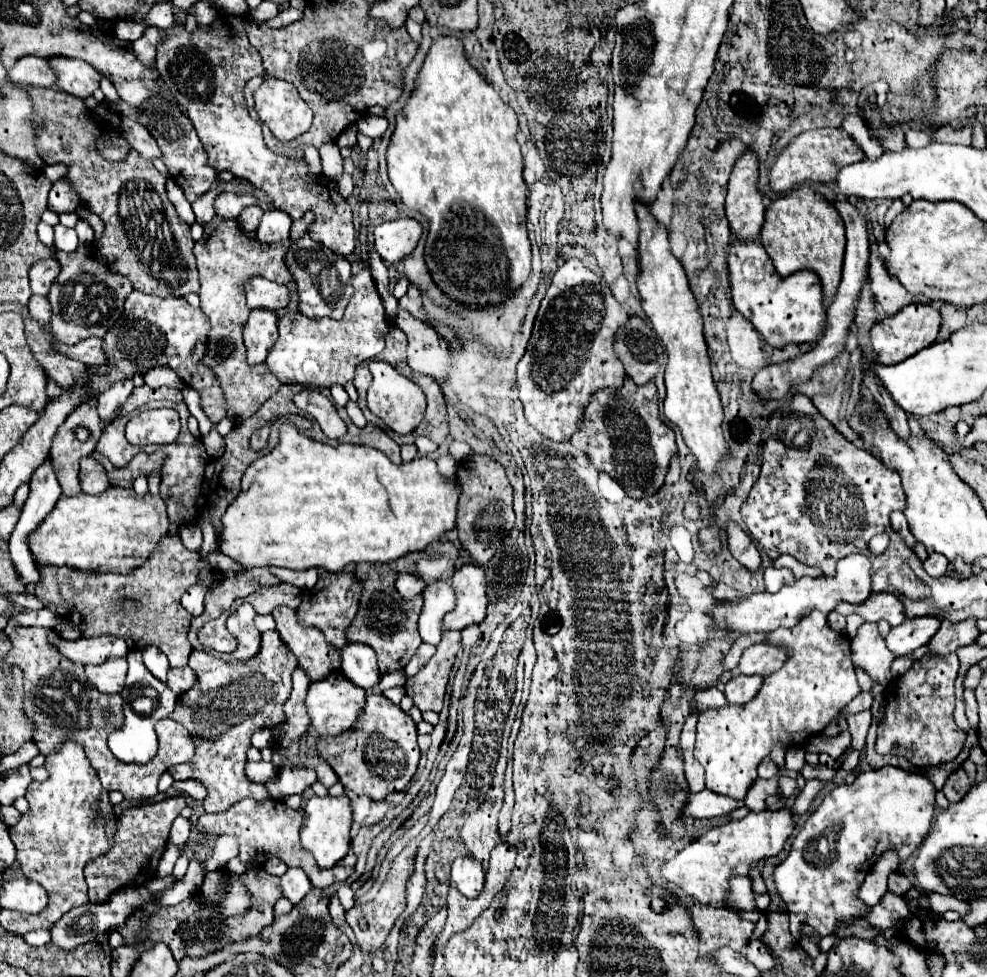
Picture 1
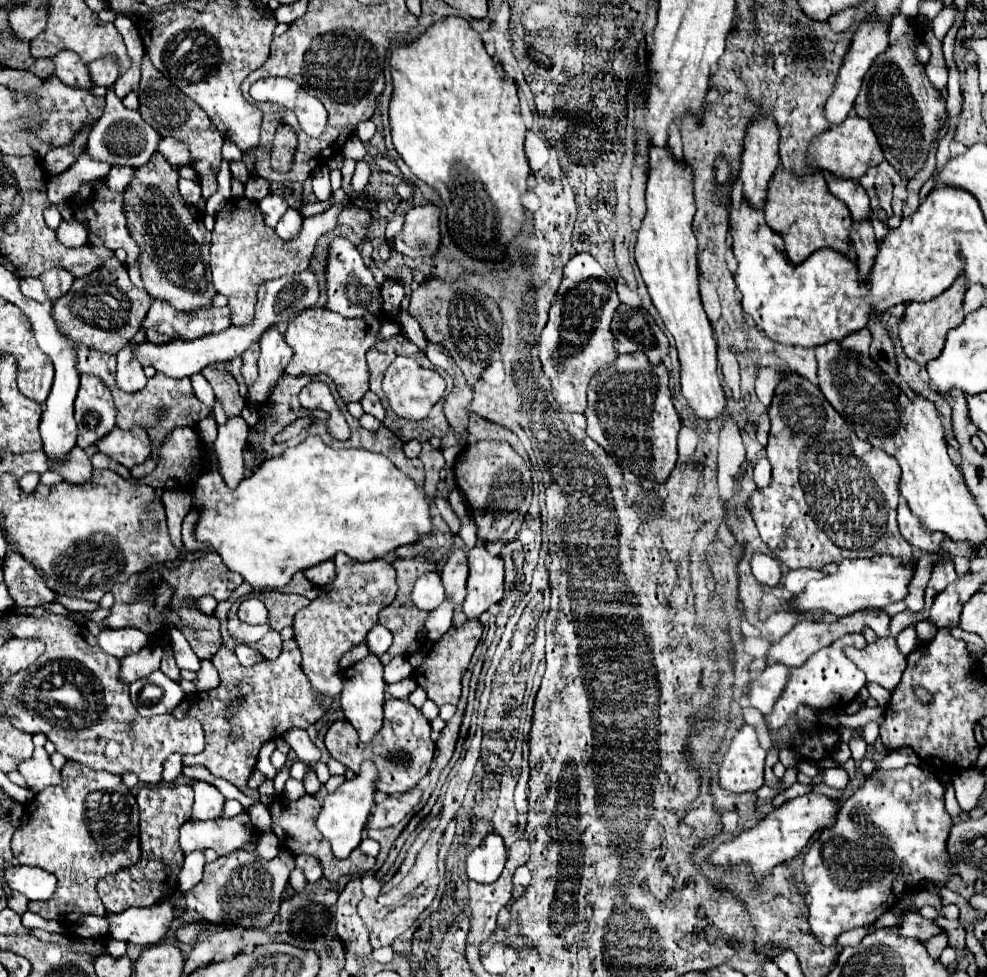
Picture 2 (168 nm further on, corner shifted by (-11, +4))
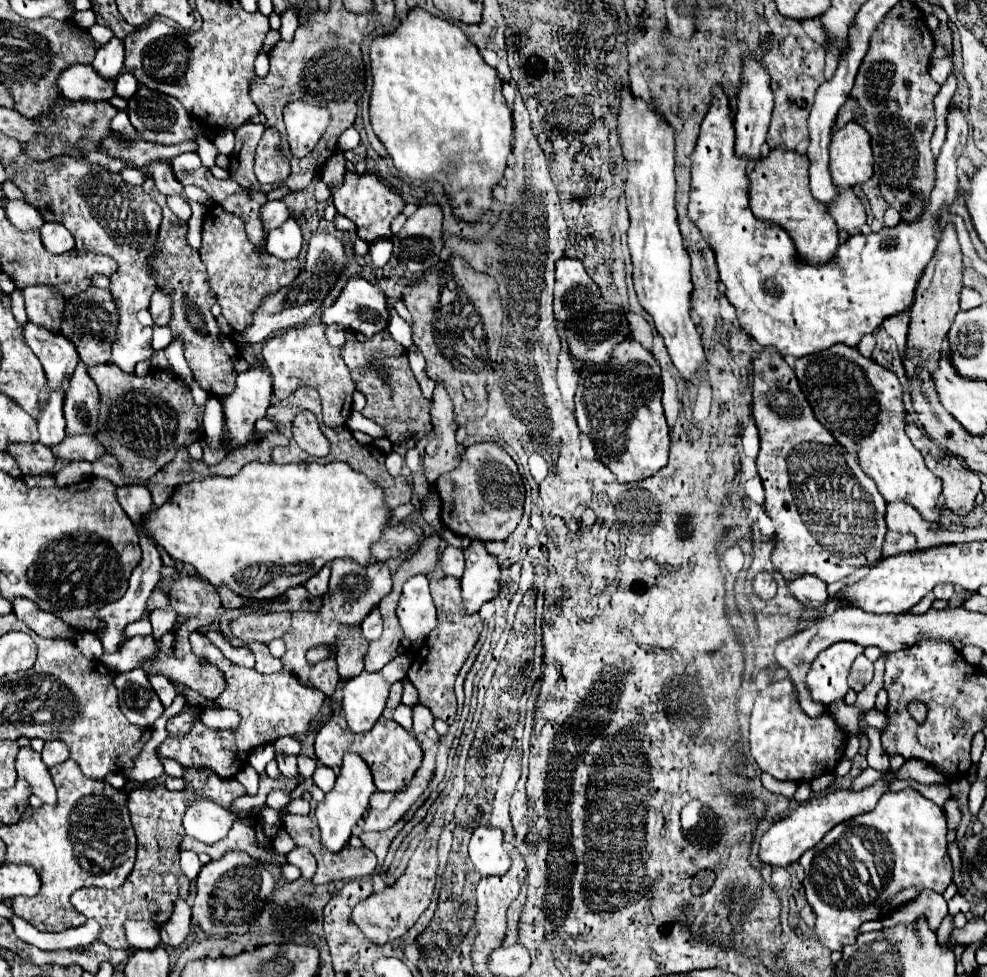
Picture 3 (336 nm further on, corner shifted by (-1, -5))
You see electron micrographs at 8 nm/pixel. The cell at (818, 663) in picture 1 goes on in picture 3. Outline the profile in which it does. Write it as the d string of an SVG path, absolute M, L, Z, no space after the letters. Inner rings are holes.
M839 642L823 650L811 664L811 670L805 678L811 698L825 706L835 700L843 700L849 692L849 668L859 654L863 654L863 648L851 642Z

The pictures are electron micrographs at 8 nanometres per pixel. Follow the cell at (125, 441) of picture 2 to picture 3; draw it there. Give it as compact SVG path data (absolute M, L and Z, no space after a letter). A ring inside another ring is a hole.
M67 436L63 444L57 444L51 448L59 460L89 460L95 462L103 454L107 454L107 448L99 442L97 436Z

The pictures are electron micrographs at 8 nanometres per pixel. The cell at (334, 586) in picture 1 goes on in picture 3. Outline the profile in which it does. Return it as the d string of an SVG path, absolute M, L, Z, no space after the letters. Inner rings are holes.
M333 560L331 562L331 580L329 580L329 592L323 596L323 606L319 612L293 612L291 628L283 636L287 652L281 658L283 668L289 670L293 676L299 680L311 682L315 688L319 688L325 696L333 696L339 674L337 674L337 662L335 662L335 652L337 652L337 632L341 626L347 628L357 628L365 620L365 616L377 608L381 598L385 598L391 592L391 572L387 566L373 562L367 568L359 568L359 564L351 560ZM325 646L333 650L329 658L311 664L305 654L309 648Z

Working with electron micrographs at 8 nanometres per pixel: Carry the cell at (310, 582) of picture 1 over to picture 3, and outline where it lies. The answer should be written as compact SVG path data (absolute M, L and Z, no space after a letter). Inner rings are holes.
M323 568L321 572L317 572L311 580L307 580L303 586L313 594L313 596L323 596L327 592L327 584L329 584L329 568Z

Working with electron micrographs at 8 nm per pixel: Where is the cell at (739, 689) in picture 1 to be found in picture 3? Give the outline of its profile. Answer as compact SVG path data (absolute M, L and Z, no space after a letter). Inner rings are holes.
M787 678L771 682L765 690L757 694L751 712L751 756L763 772L771 774L777 780L809 782L813 778L833 772L833 768L843 758L847 736L829 714L823 714L815 720L809 718L795 704L793 690L795 686Z

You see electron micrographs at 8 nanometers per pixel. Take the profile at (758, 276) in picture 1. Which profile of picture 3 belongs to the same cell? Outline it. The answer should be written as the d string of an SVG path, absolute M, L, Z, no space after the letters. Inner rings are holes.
M715 88L715 92L713 92L713 94L715 94L713 104L711 104L711 108L709 108L707 116L705 116L705 118L703 118L703 122L701 122L701 136L699 136L699 140L697 140L697 148L695 148L693 158L691 158L691 160L693 160L693 168L691 168L691 200L689 200L689 218L697 224L697 228L699 228L699 230L701 230L701 234L703 234L703 238L709 242L709 246L713 248L713 252L715 252L715 256L717 256L717 266L719 266L721 282L727 286L727 294L725 294L725 296L729 296L729 302L737 308L737 318L739 318L741 328L743 328L743 330L745 330L753 340L757 340L761 346L773 346L773 348L777 348L777 352L779 352L781 356L791 354L791 356L795 356L795 358L803 358L803 356L807 356L807 354L815 354L815 352L827 350L827 348L831 348L833 344L857 346L857 344L859 344L859 340L861 340L865 334L875 332L875 330L881 326L881 322L883 322L885 318L889 318L889 316L895 316L895 314L901 314L901 312L909 310L909 308L911 308L911 304L913 304L913 298L915 298L917 282L921 280L923 270L925 270L927 262L933 258L933 254L935 254L935 250L937 250L937 244L939 244L939 240L935 238L935 228L939 226L939 218L941 218L943 206L947 206L947 208L949 208L949 204L953 204L953 202L957 200L957 186L959 186L959 184L957 184L957 174L955 174L955 168L957 168L957 166L955 166L955 162L957 162L957 158L959 158L959 154L961 154L963 146L965 146L965 140L967 140L967 120L965 120L965 116L963 116L959 110L951 110L951 112L947 114L947 138L945 138L945 144L943 144L943 148L941 148L941 154L937 156L937 178L935 178L935 188L933 188L933 192L931 192L931 196L929 196L929 200L927 200L927 204L925 204L925 210L923 210L923 214L921 214L919 218L915 218L913 222L905 222L905 220L903 220L903 222L901 222L901 224L897 224L895 228L883 228L881 232L849 236L849 240L847 240L845 244L841 244L841 246L839 246L841 254L837 252L833 260L829 260L829 262L825 262L825 264L817 264L817 266L803 266L803 264L795 264L795 246L791 244L791 238L789 238L787 234L783 234L779 226L773 226L773 224L761 222L761 220L757 220L757 218L751 214L751 208L749 208L749 178L747 178L747 162L745 162L745 160L735 158L735 150L733 150L735 130L733 130L733 122L731 122L731 108L729 108L729 102L727 102L727 98L725 98L725 94L723 94L723 90L721 90L721 88Z

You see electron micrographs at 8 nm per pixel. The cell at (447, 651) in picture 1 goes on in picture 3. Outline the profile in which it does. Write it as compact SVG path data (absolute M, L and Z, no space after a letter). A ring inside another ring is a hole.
M445 576L441 580L431 580L431 596L437 606L437 628L431 630L431 634L427 636L427 642L417 652L413 664L407 672L407 678L419 692L419 704L427 706L435 716L439 716L447 722L453 722L455 710L457 710L453 684L455 684L457 672L461 670L461 666L467 660L469 652L473 650L475 642L479 640L483 622L481 622L479 614L467 616L463 612L463 608L459 604L459 596L461 596L459 580L455 580L451 576Z

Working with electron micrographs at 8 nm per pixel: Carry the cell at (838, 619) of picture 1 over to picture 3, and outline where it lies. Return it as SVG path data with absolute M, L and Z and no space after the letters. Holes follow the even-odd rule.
M930 592L918 604L912 607L908 613L923 614L931 608L935 600L936 597L934 596L933 592Z

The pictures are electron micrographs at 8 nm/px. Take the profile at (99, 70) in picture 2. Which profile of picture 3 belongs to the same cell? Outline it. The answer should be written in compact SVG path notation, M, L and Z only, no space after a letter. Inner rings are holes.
M111 38L107 44L103 44L97 54L95 60L91 62L91 66L95 68L95 72L105 78L105 80L115 80L121 72L121 64L123 64L123 50L121 50L121 40L119 38Z

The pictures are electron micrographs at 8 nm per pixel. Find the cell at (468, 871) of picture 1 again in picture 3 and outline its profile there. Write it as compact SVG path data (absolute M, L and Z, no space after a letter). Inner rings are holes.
M477 826L469 842L469 858L483 878L503 876L511 866L503 850L503 832L491 826Z

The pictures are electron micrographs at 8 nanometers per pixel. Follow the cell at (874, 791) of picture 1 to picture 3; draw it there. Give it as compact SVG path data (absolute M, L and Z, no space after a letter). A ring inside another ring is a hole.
M913 788L901 792L885 792L871 812L859 814L831 828L823 840L807 850L799 864L805 870L803 888L807 902L815 912L815 934L831 952L855 942L857 928L869 920L881 920L885 912L915 900L923 890L945 892L953 880L953 866L947 854L947 820L943 810L921 796ZM865 826L865 828L861 828ZM849 836L873 838L873 850L883 850L883 874L877 886L873 880L867 886L855 886L855 870L843 870L843 840ZM833 846L833 852L827 850Z

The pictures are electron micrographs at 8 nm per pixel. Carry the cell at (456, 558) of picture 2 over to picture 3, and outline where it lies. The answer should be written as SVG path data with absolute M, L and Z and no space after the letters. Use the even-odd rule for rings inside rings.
M447 546L439 556L439 564L441 564L441 570L445 572L445 576L453 576L459 580L463 576L463 552L461 552L461 548Z

